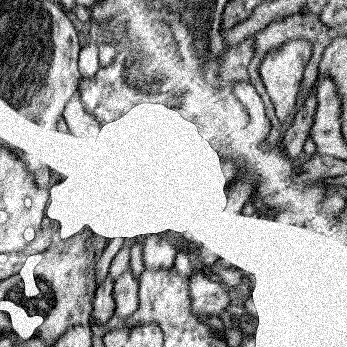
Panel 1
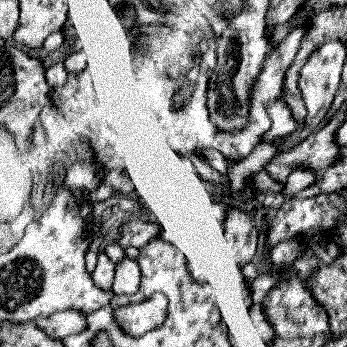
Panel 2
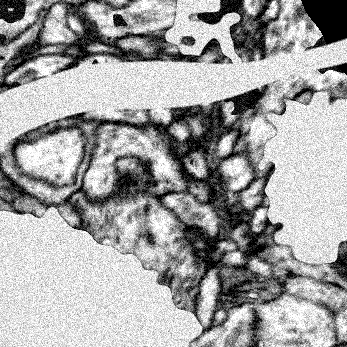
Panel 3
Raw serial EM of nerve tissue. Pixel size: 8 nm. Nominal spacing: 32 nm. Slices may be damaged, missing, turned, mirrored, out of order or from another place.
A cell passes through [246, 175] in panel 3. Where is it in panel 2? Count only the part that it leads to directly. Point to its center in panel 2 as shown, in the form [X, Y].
[137, 233]

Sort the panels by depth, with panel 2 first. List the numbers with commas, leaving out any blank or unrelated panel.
2, 1, 3

